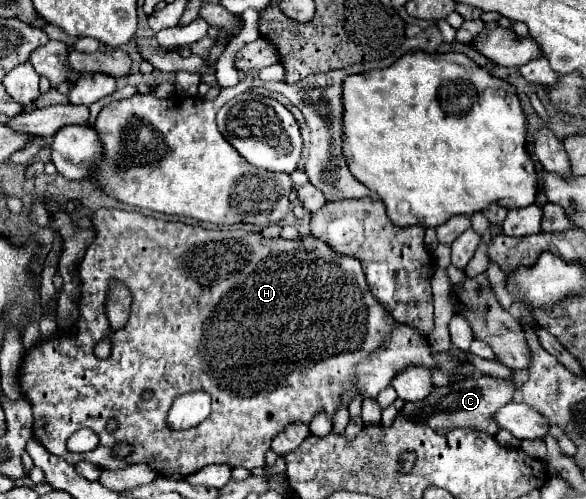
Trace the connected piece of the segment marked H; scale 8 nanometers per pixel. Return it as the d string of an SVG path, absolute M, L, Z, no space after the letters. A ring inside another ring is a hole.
M100 208L92 214L92 226L94 226L96 236L94 236L94 242L86 250L86 256L80 264L80 280L82 280L80 322L76 324L76 328L72 332L56 332L56 336L52 340L38 342L32 350L26 352L22 366L20 366L20 386L22 386L26 400L32 404L32 410L34 410L34 438L48 452L64 458L70 464L86 460L86 462L96 464L102 470L120 470L120 468L126 468L130 464L144 462L144 464L152 466L152 470L156 470L158 476L166 476L172 480L182 480L182 478L198 472L200 468L204 468L208 464L226 464L230 468L242 466L242 468L254 470L254 468L266 466L266 452L270 450L272 440L288 424L296 424L296 422L310 424L312 418L316 418L316 414L320 414L320 412L324 412L328 418L334 418L338 408L348 406L354 396L360 396L362 400L376 398L378 392L384 386L388 386L394 380L394 376L398 376L408 366L418 364L418 366L432 368L432 370L438 368L446 376L456 376L462 370L462 366L470 364L464 360L458 362L456 356L452 356L452 350L434 352L428 338L422 336L420 332L416 332L416 328L408 328L406 324L398 324L396 320L392 320L392 316L388 316L384 306L370 294L370 288L366 284L360 262L350 258L350 256L342 256L342 254L334 252L326 242L322 242L314 236L306 236L306 238L298 238L298 240L284 240L284 238L270 238L268 240L268 238L262 238L258 232L248 232L248 230L208 230L208 228L192 226L192 224L184 224L184 222L168 222L168 220L158 220L152 216L138 214L138 212L108 210L108 208ZM112 282L124 282L132 294L130 316L128 316L126 326L120 330L112 330L110 320L106 316L106 296L108 296ZM104 338L110 340L112 352L106 360L100 360L98 356L94 356L92 350ZM144 390L154 392L154 396L148 402L142 400ZM194 390L204 390L212 396L212 414L194 428L172 430L166 422L166 416L168 416L172 402L180 394L194 392ZM108 418L118 420L118 430L114 430L114 432L106 430ZM80 428L90 428L98 434L100 442L94 450L78 454L78 452L70 452L66 448L66 440ZM122 442L132 446L132 452L126 458L116 458L114 446L122 444Z

